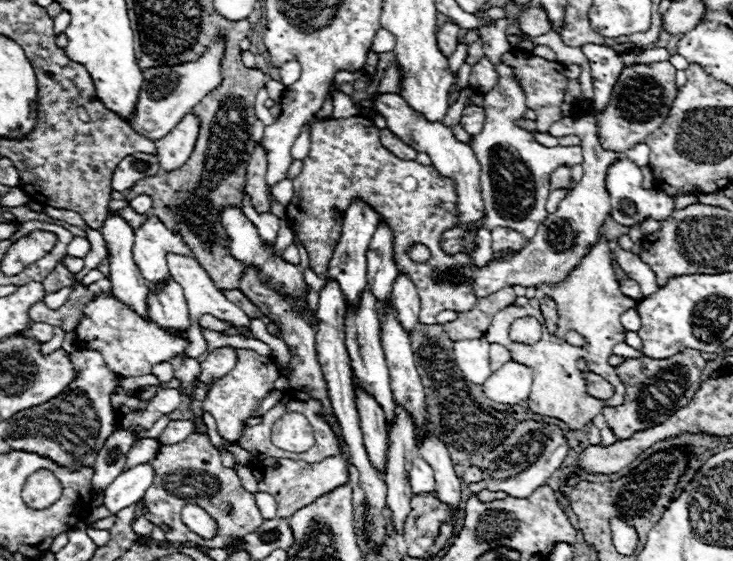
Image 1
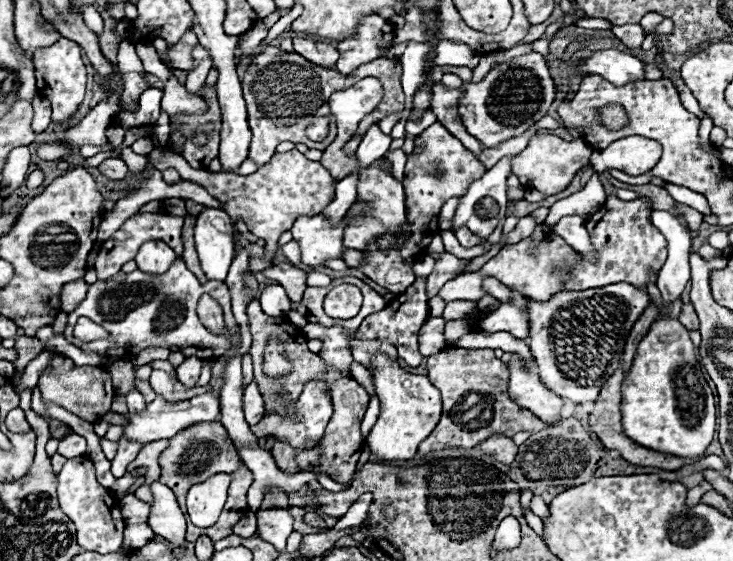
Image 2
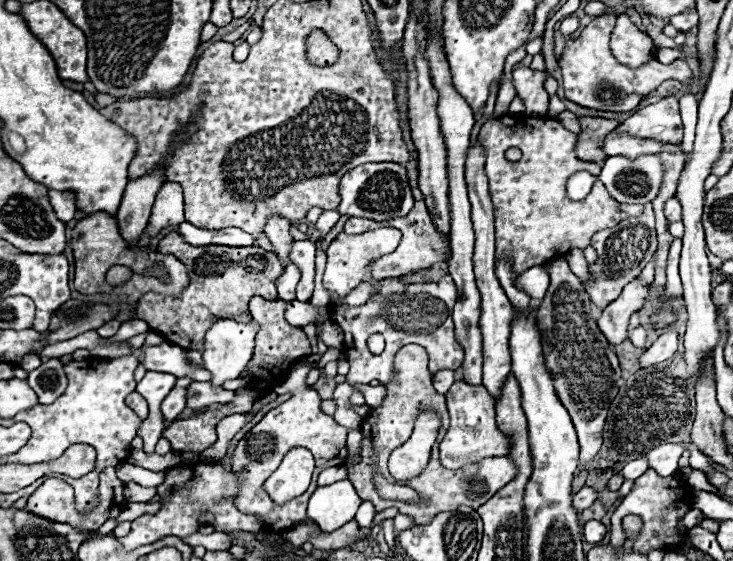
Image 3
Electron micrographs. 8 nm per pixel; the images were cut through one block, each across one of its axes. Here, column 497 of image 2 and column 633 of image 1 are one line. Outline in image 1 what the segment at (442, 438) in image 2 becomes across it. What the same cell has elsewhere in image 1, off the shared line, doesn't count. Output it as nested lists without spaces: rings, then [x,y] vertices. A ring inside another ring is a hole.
[[[684,350],[668,360],[654,360],[654,358],[626,358],[620,366],[616,366],[616,374],[620,382],[624,382],[626,398],[624,404],[602,410],[608,428],[614,432],[616,438],[626,440],[634,432],[648,430],[666,418],[670,418],[678,408],[686,406],[694,392],[700,388],[700,376],[706,366],[706,360],[698,350]]]

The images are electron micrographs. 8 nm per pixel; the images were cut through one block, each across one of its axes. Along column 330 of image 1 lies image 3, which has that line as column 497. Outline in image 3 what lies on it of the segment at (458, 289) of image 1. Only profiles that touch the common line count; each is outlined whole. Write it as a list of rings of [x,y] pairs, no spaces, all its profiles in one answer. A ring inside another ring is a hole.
[[[506,114],[498,120],[490,120],[482,126],[478,140],[486,148],[486,176],[490,182],[490,196],[494,202],[494,224],[496,224],[496,256],[510,256],[514,260],[514,272],[522,274],[532,266],[542,266],[556,256],[570,252],[572,248],[586,248],[592,236],[604,228],[616,226],[620,216],[620,204],[610,198],[600,180],[594,182],[592,192],[584,200],[570,200],[566,196],[566,180],[578,170],[586,170],[592,176],[598,176],[602,170],[600,162],[582,162],[574,154],[576,134],[566,130],[558,120],[552,118],[532,118],[526,114]],[[508,148],[522,150],[518,162],[506,160],[504,152]]]

